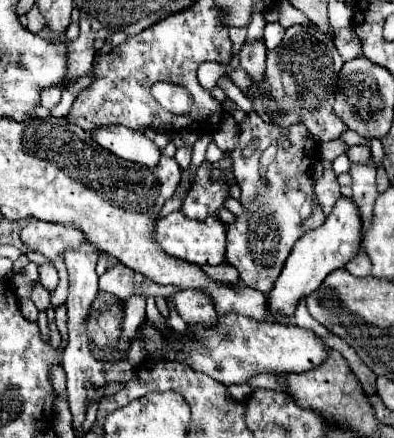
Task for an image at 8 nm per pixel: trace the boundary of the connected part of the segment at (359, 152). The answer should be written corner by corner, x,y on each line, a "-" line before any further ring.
350,146
346,156
350,158
350,164
366,164
370,158
370,148
368,146

